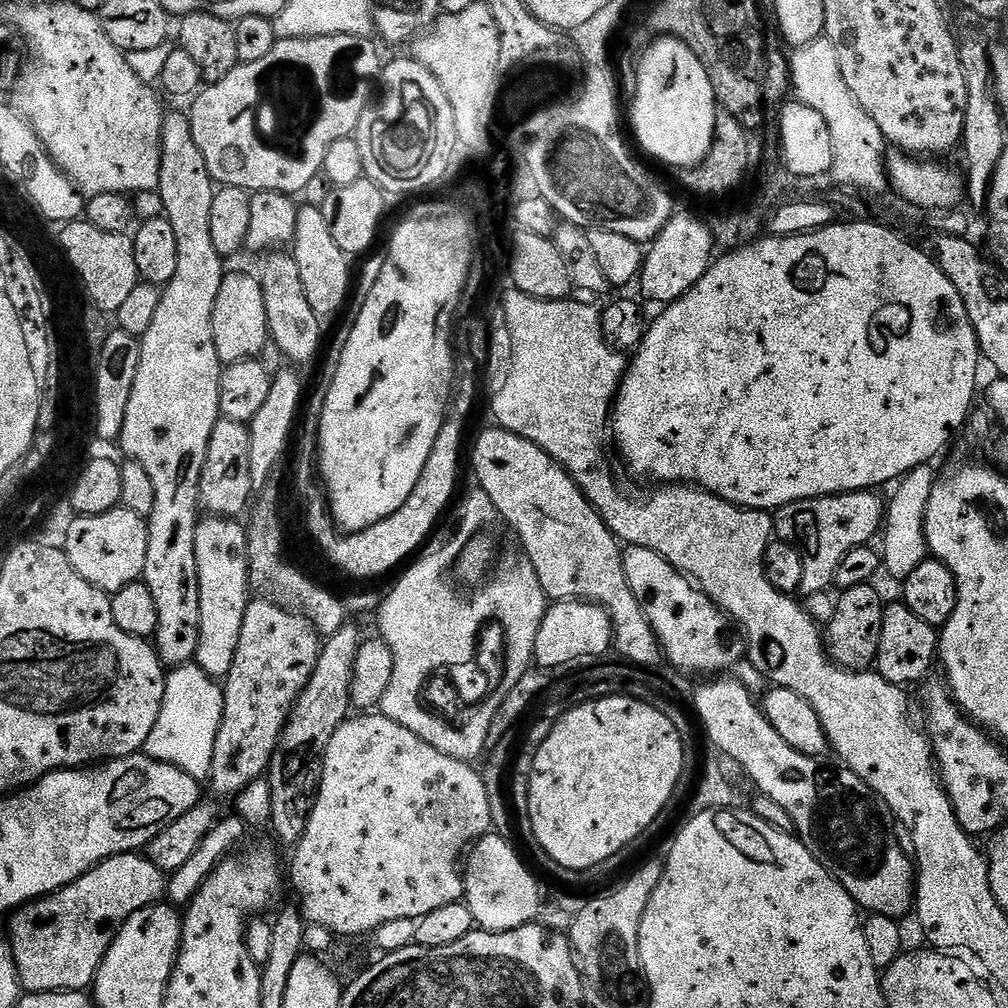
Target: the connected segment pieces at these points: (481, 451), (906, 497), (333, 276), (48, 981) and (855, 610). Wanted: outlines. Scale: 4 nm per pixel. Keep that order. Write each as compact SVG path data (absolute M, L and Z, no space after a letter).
M491 426L472 444L472 472L476 475L476 484L490 498L496 508L497 517L512 527L514 535L520 539L523 555L534 566L538 582L542 582L542 591L549 601L579 600L598 604L612 620L615 651L620 651L632 664L641 664L652 668L661 663L660 643L634 598L634 590L626 582L624 573L624 554L621 541L613 536L612 531L604 525L604 519L592 508L584 496L583 490L572 481L566 469L554 462L546 450L534 446L526 438L513 432L507 432L499 426Z
M926 463L901 476L895 487L891 489L893 490L892 497L887 497L886 500L882 525L882 537L884 536L882 568L885 573L888 571L896 582L904 581L920 563L929 559L930 556L924 533L924 519L926 518L926 506L930 502L930 494L938 479L938 472L935 472L932 467L931 463Z
M305 204L297 209L292 255L302 277L303 290L310 308L321 318L327 318L334 313L337 315L347 303L352 286L352 273L348 270L350 260L347 253L344 253L331 237L323 209Z
M123 852L117 856L111 856L108 860L103 860L98 866L94 866L86 874L82 874L82 878L78 878L73 884L68 884L64 888L60 888L56 892L52 892L49 896L44 896L40 900L33 900L31 904L25 904L24 907L16 909L11 913L6 929L8 937L8 946L12 949L12 961L16 964L16 971L20 973L20 986L25 993L30 992L82 992L91 989L96 983L96 975L102 966L102 958L106 958L106 950L110 950L110 946L114 942L114 938L118 934L118 930L126 922L126 918L130 918L130 914L134 914L143 908L149 908L151 904L163 901L166 896L166 874L156 865L153 860L149 860L147 855L140 852Z
M866 583L843 589L836 600L834 618L827 621L826 631L823 633L829 660L842 668L849 668L852 672L871 669L875 665L878 654L886 604L885 601L880 601L879 594L872 587L871 583Z

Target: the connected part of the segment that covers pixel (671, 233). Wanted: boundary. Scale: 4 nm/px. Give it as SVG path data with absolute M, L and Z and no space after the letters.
M673 211L663 230L647 245L638 277L640 292L659 306L673 304L700 281L713 259L713 229L692 212Z

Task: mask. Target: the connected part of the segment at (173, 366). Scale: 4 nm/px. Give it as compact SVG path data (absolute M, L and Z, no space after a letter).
M169 111L162 122L162 142L160 143L160 186L159 194L162 198L164 216L174 226L174 238L178 238L178 270L168 284L163 285L158 314L154 314L154 322L150 322L150 330L140 340L140 361L138 374L134 374L134 390L130 390L130 406L126 406L126 422L122 426L122 434L118 441L119 447L124 447L129 461L142 465L146 474L150 474L150 482L154 482L154 510L146 517L148 521L148 545L146 546L146 570L142 582L154 594L154 606L158 606L158 630L154 637L154 647L160 662L165 666L179 666L195 661L198 650L198 634L200 633L200 595L198 594L198 566L194 562L194 534L198 523L198 509L200 508L200 475L208 457L210 438L214 434L214 426L221 420L220 403L220 374L222 365L218 358L218 350L214 346L214 330L212 329L212 315L214 314L214 301L218 299L218 290L222 290L222 282L226 275L225 257L218 254L214 246L214 238L210 238L210 206L214 202L217 185L214 183L210 170L206 170L206 158L202 158L202 150L198 150L198 142L194 142L192 127L188 121L189 113Z

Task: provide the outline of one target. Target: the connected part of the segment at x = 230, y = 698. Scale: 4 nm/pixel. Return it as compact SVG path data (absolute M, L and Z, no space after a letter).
M253 599L249 603L242 622L242 634L238 638L238 650L234 654L234 666L230 666L222 684L224 721L220 723L218 738L214 742L214 762L210 777L210 785L218 795L235 798L243 788L250 786L250 782L261 779L267 773L268 764L284 727L288 725L288 717L300 697L300 691L308 685L309 678L314 674L321 647L322 637L309 617L307 620L296 612L287 612L268 600Z

